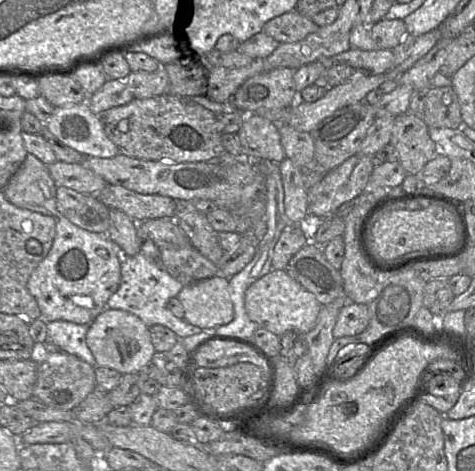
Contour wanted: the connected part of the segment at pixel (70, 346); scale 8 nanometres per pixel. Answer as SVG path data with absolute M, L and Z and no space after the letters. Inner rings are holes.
M67 321L47 322L45 343L53 344L61 351L75 355L96 368L96 360L86 343L86 335L91 324L77 324Z

